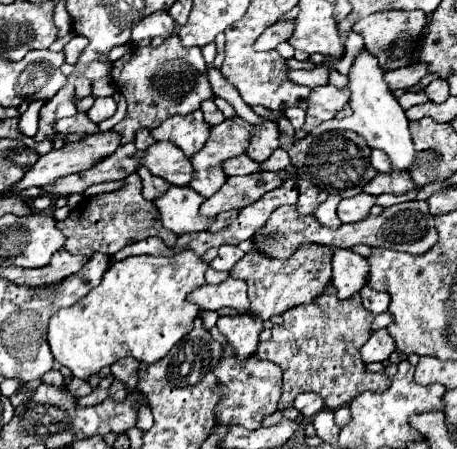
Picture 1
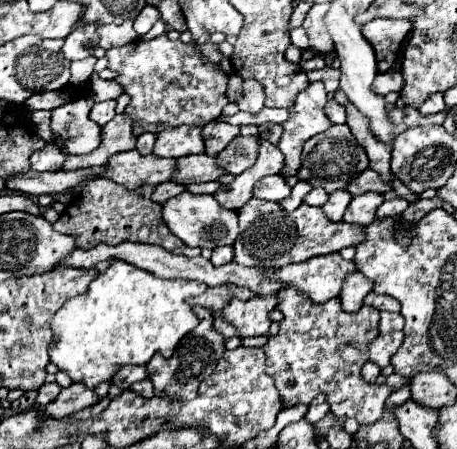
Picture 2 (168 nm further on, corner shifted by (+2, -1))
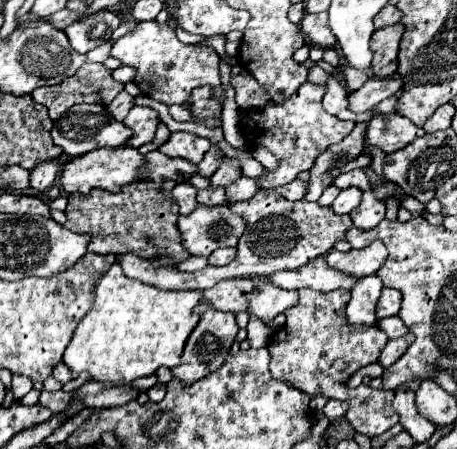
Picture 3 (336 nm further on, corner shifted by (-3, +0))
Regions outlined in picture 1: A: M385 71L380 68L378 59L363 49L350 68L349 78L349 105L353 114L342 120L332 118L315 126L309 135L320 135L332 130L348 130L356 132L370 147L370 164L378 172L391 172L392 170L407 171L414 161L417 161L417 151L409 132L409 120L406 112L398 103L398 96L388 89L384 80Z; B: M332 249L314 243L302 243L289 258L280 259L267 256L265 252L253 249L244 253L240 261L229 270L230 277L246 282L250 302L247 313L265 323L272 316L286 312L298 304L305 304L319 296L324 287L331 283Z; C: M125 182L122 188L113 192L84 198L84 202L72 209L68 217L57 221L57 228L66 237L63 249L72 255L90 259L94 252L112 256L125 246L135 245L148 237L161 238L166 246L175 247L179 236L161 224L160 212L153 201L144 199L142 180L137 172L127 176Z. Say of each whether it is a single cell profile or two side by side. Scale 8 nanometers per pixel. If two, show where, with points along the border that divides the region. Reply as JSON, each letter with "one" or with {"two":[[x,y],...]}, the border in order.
{"A":{"two":[[370,149],[373,147],[381,149],[387,155],[393,169]]},"B":"one","C":"one"}

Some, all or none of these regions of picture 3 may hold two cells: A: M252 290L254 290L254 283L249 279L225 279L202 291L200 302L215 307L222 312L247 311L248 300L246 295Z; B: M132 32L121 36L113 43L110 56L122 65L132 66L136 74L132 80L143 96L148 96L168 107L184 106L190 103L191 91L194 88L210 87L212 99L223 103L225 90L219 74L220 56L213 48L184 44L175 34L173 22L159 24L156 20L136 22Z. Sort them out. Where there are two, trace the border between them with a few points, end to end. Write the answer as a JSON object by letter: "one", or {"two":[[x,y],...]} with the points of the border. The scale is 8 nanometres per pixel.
{"A":"one","B":"one"}

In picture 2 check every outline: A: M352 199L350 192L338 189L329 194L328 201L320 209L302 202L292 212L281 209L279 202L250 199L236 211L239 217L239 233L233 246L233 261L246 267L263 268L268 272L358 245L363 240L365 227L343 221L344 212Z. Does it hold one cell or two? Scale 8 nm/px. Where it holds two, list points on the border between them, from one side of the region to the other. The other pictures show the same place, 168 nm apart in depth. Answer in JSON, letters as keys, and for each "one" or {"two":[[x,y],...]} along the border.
{"A":{"two":[[320,208],[323,214],[331,220],[342,220]]}}

